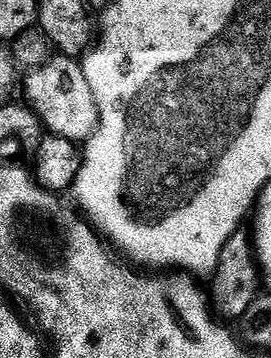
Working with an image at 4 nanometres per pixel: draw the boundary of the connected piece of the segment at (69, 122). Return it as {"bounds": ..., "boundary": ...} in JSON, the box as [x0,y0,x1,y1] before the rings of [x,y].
{"bounds":[23,55,99,143],"boundary":[[[60,55],[50,56],[44,67],[30,69],[24,74],[23,89],[24,85],[24,100],[48,132],[78,143],[88,141],[96,133],[99,111],[95,95],[91,95],[91,83],[87,83],[85,66],[80,60]]]}

